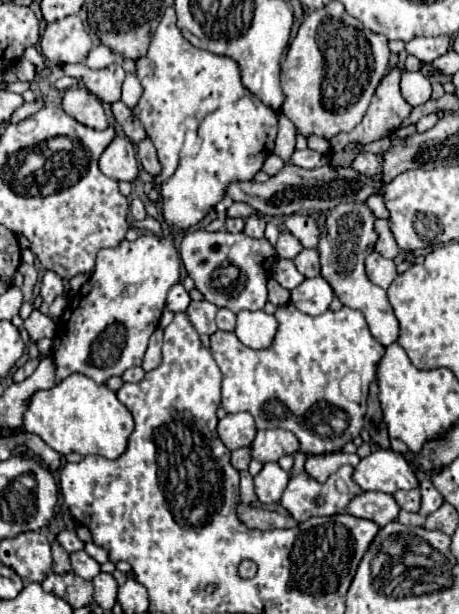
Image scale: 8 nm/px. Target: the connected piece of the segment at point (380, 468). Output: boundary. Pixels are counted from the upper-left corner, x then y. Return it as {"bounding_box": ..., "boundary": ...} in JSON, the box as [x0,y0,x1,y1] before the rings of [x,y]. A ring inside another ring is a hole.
{"bounding_box":[352,450,418,494],"boundary":[[[376,450],[362,458],[354,468],[352,478],[362,490],[378,490],[386,494],[418,486],[412,466],[404,460],[404,456],[392,450]]]}

